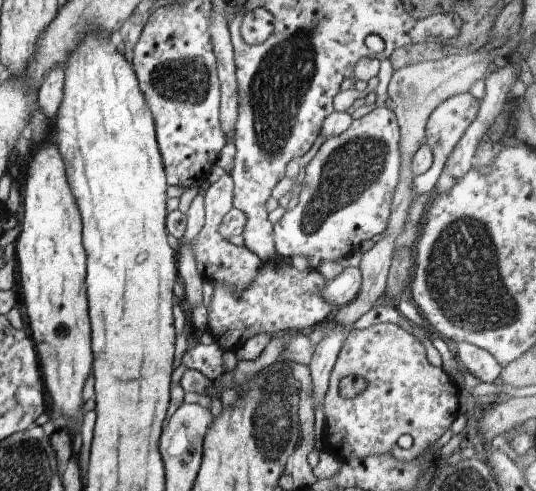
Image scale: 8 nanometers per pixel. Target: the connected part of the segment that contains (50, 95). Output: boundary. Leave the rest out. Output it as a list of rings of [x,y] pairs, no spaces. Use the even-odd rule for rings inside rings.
[[[57,65],[45,75],[37,91],[38,106],[48,119],[52,119],[52,116],[58,113],[63,100],[64,82],[65,70]]]

